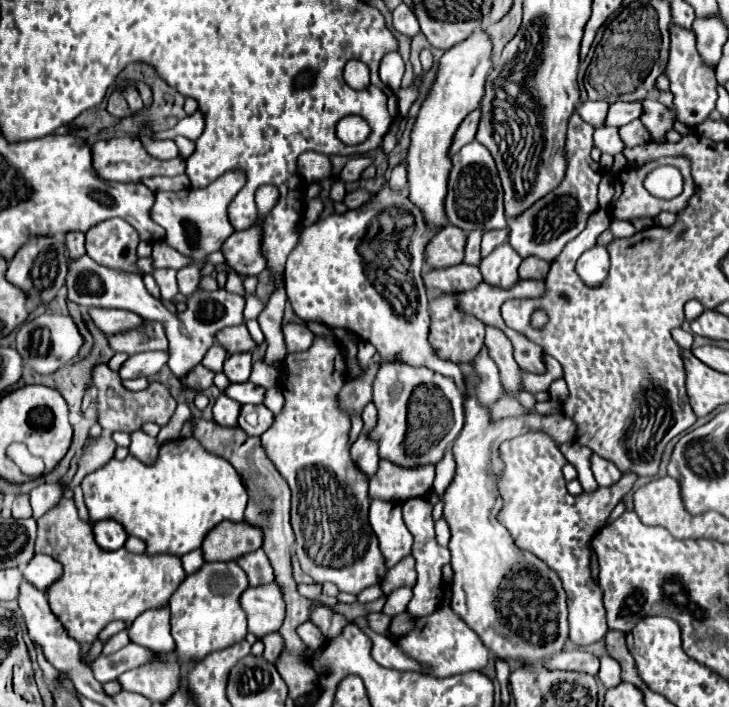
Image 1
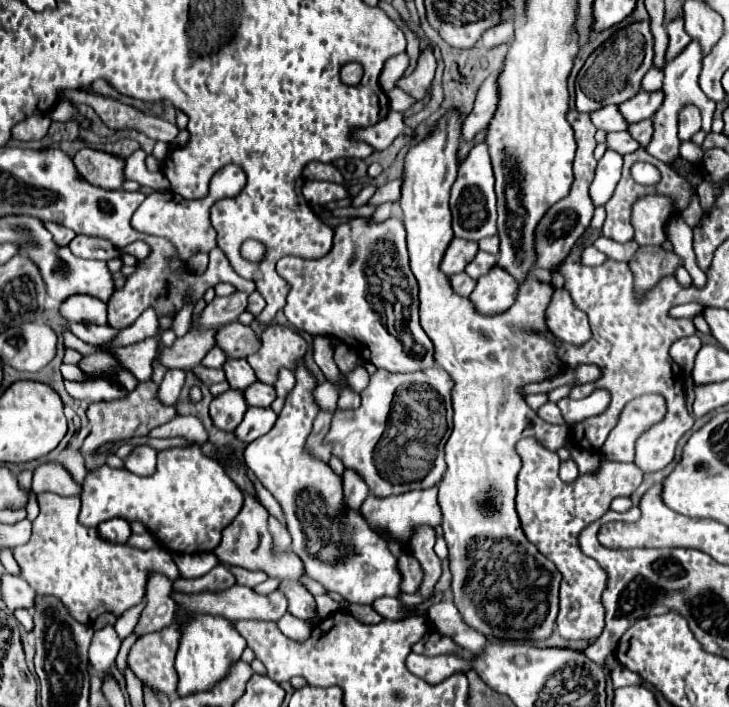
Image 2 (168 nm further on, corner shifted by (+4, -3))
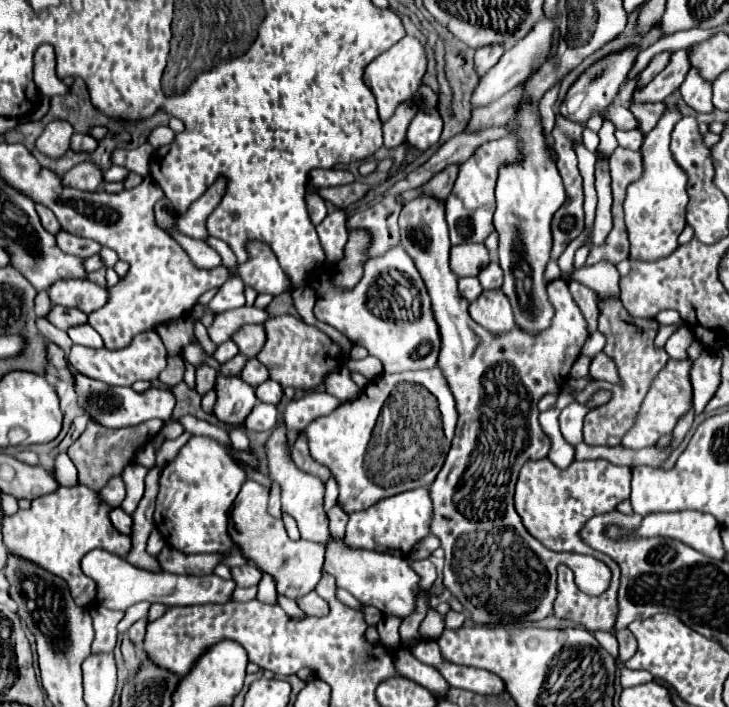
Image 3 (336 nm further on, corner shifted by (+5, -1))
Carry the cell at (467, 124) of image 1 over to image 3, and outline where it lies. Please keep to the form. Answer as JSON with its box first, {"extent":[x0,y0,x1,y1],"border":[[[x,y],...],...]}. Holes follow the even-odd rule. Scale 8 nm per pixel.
{"extent":[471,18,555,108],"border":[[[543,18],[539,20],[531,32],[519,40],[515,46],[511,46],[509,50],[505,50],[505,54],[501,56],[501,60],[479,80],[475,92],[473,92],[473,98],[471,98],[471,104],[473,108],[481,108],[481,106],[489,106],[491,102],[499,100],[503,94],[507,94],[509,90],[515,88],[515,84],[521,84],[525,78],[527,78],[527,72],[531,72],[531,64],[535,64],[535,56],[539,56],[539,60],[547,60],[547,54],[551,50],[551,38],[553,38],[553,30],[555,30],[555,22],[549,20],[549,18]]]}

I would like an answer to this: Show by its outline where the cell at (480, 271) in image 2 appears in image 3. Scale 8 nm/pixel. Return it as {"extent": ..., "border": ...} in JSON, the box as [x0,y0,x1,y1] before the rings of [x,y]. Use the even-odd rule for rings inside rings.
{"extent":[477,260,503,290],"border":[[[491,260],[491,262],[483,268],[483,272],[479,272],[477,278],[479,278],[483,290],[501,288],[501,284],[503,284],[503,270],[501,270],[501,266],[499,266],[497,260]]]}

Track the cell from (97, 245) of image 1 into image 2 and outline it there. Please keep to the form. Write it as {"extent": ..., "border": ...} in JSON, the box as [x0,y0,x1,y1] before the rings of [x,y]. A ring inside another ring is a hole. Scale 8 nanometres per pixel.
{"extent":[68,236,118,260],"border":[[[76,236],[68,248],[72,254],[80,258],[94,258],[94,260],[112,260],[118,258],[118,250],[104,238],[92,238],[92,236]]]}

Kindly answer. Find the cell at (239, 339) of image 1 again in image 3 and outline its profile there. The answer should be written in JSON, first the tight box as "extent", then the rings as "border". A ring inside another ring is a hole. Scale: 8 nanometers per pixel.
{"extent":[231,324,265,358],"border":[[[245,324],[231,336],[231,340],[237,344],[243,356],[255,358],[265,344],[265,330],[259,324]]]}

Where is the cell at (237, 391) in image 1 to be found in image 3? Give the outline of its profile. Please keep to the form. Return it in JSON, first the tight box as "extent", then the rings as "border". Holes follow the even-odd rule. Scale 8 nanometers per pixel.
{"extent":[255,380,283,404],"border":[[[265,380],[255,388],[257,400],[267,402],[267,404],[277,404],[283,398],[283,388],[275,380]]]}

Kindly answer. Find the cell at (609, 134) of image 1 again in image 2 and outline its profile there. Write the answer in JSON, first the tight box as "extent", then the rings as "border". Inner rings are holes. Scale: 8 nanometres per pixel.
{"extent":[606,132,640,154],"border":[[[610,132],[606,144],[608,144],[608,148],[616,150],[618,154],[628,154],[628,152],[634,152],[640,148],[640,144],[628,132]]]}

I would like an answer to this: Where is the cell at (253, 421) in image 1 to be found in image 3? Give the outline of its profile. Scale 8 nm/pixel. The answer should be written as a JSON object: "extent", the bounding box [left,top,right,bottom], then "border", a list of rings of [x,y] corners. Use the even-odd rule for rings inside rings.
{"extent":[243,404,277,432],"border":[[[257,404],[243,426],[249,432],[269,432],[277,424],[277,408],[273,404]]]}

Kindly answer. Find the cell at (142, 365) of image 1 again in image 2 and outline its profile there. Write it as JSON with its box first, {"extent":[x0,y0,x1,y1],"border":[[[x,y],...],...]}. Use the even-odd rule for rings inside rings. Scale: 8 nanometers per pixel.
{"extent":[158,328,216,370],"border":[[[196,328],[190,330],[184,338],[178,338],[172,348],[164,348],[158,356],[168,368],[192,370],[202,362],[202,358],[216,346],[216,330]]]}

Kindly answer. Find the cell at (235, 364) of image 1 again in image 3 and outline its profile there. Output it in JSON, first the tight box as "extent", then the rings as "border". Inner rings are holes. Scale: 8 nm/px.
{"extent":[239,358,269,386],"border":[[[251,358],[251,360],[247,360],[247,364],[239,376],[249,386],[259,386],[261,382],[265,382],[269,378],[269,372],[267,372],[267,368],[263,368],[263,364],[257,362],[257,358]]]}

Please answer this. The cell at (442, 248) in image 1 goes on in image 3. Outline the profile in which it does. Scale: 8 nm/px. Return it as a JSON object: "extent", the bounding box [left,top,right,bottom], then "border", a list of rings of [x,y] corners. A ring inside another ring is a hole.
{"extent":[451,244,489,276],"border":[[[457,244],[451,248],[451,270],[461,276],[477,276],[487,264],[489,252],[483,244]]]}

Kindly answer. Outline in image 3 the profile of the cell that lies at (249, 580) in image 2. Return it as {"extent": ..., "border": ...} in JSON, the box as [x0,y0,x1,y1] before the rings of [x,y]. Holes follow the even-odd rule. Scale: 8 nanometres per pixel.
{"extent":[231,564,261,588],"border":[[[245,564],[245,566],[237,566],[231,568],[233,580],[239,588],[247,588],[247,586],[257,586],[261,580],[261,572],[253,566],[253,564]]]}

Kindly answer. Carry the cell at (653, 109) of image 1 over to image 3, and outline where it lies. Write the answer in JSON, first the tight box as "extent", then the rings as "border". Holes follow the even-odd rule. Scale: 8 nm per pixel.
{"extent":[625,102,689,260],"border":[[[667,102],[665,114],[657,122],[657,126],[645,136],[641,154],[645,162],[645,174],[641,180],[631,182],[627,188],[625,198],[625,224],[629,232],[629,258],[639,260],[657,260],[663,256],[669,256],[677,248],[677,238],[683,232],[685,226],[685,212],[689,204],[687,196],[687,184],[689,176],[687,172],[675,162],[671,153],[671,133],[673,126],[679,122],[681,110],[675,102]]]}

